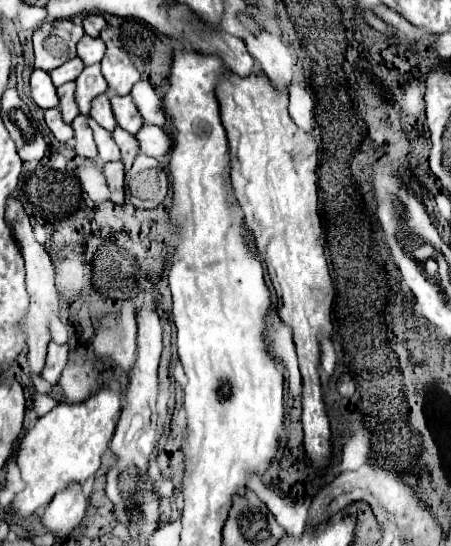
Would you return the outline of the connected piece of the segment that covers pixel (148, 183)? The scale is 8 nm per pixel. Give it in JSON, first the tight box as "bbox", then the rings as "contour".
{"bbox":[126,154,166,208],"contour":[[[140,154],[134,160],[132,170],[126,172],[126,198],[136,208],[156,208],[166,196],[166,186],[160,162],[146,154]]]}

